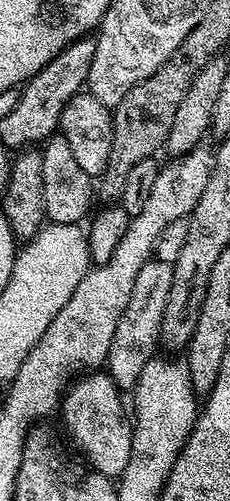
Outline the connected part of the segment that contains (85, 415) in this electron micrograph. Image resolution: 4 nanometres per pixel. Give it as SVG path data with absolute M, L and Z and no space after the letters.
M89 372L78 377L66 389L63 401L59 407L59 418L65 421L65 430L69 433L71 441L77 445L76 453L92 469L98 470L105 478L110 480L120 479L121 474L127 468L127 460L131 460L131 444L133 443L133 427L130 419L125 419L125 410L121 407L122 391L105 372Z

